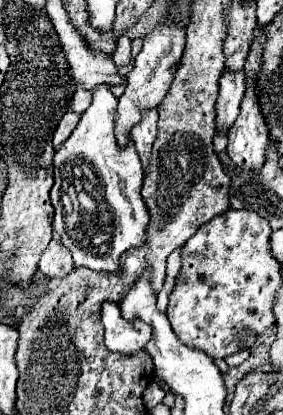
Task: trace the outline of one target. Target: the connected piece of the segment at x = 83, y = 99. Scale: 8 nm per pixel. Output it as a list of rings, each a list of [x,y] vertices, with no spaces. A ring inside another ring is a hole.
[[[77,88],[73,98],[71,98],[71,104],[69,104],[69,110],[75,112],[75,114],[81,114],[85,112],[85,108],[91,104],[93,90],[83,90]]]

